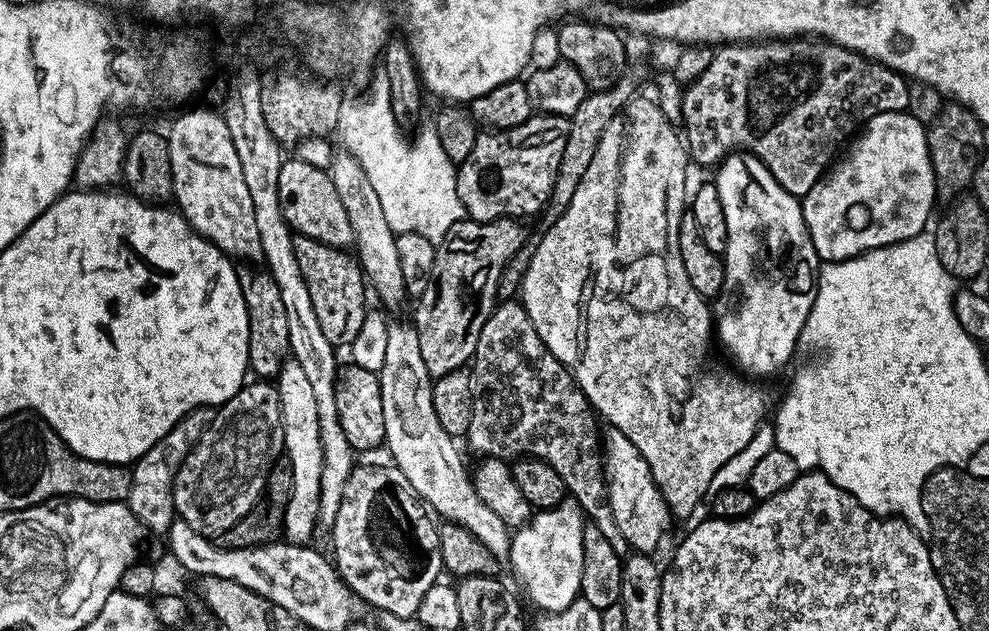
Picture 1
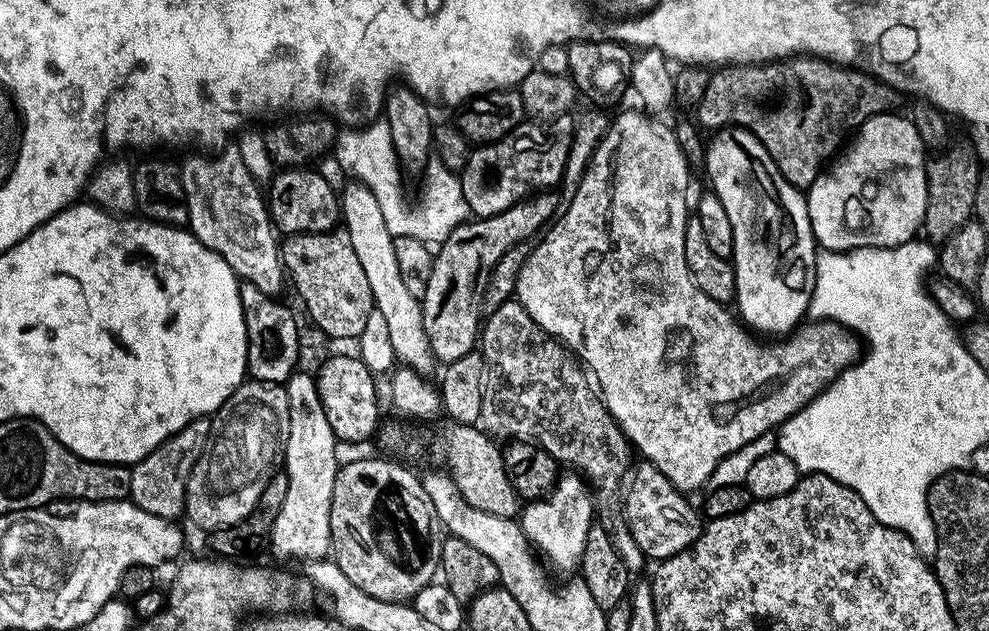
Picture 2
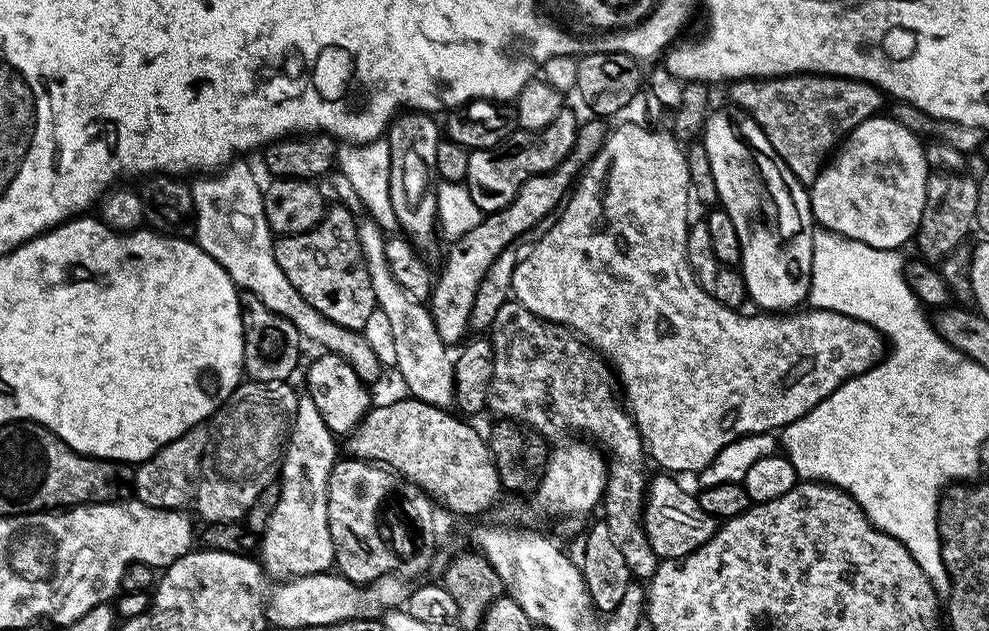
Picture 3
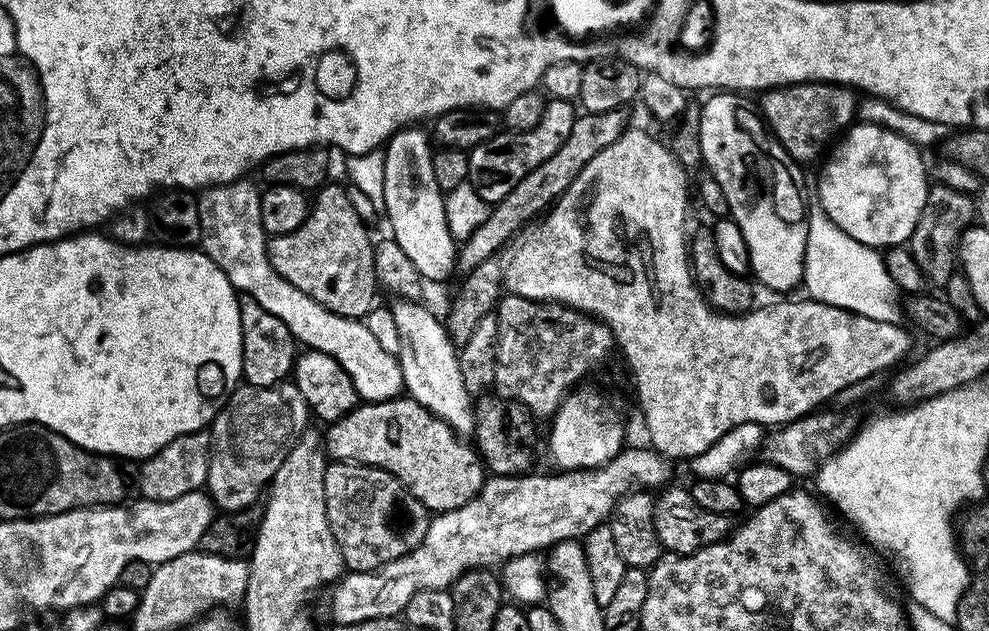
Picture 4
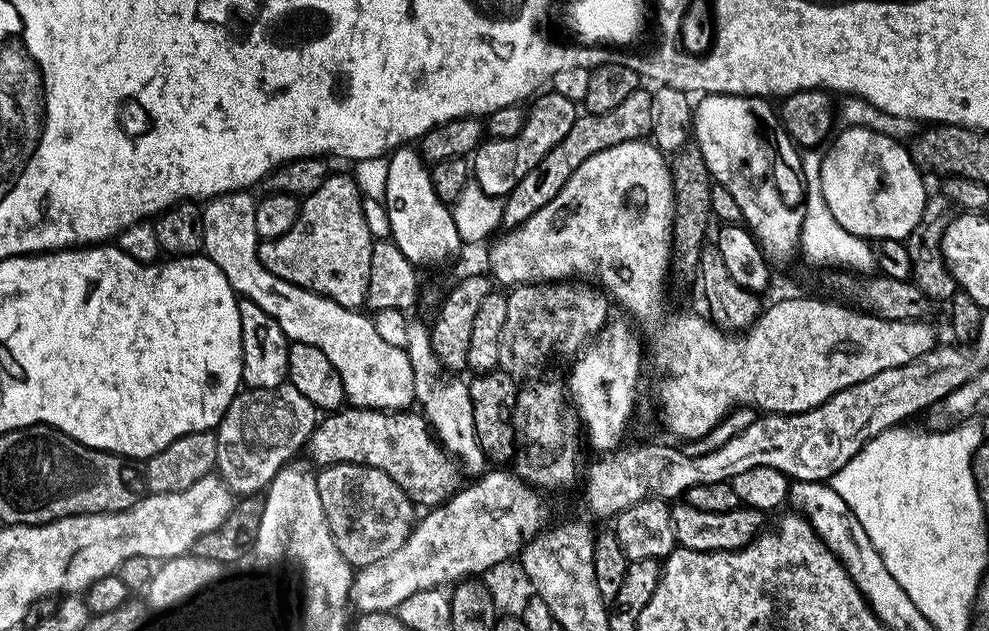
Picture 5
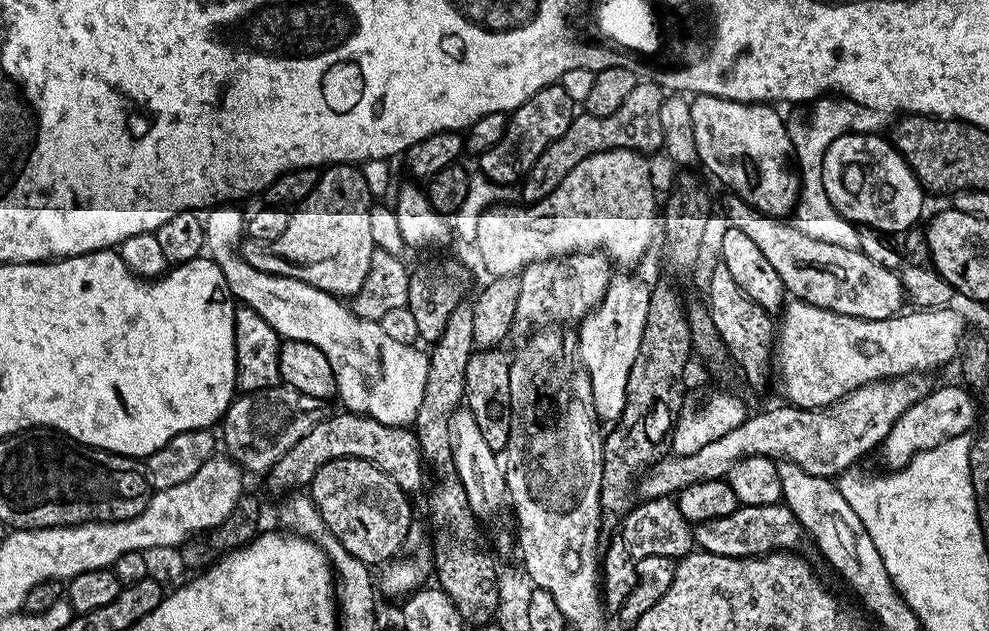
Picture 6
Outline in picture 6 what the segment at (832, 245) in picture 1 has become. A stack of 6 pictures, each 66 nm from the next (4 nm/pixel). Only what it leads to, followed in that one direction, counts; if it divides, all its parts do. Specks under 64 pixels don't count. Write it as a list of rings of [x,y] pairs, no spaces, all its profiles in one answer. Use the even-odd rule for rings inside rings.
[[[847,132],[834,138],[822,162],[822,186],[826,186],[826,198],[830,198],[840,215],[853,224],[877,228],[885,234],[904,234],[919,218],[926,193],[896,145],[882,137],[880,134]]]

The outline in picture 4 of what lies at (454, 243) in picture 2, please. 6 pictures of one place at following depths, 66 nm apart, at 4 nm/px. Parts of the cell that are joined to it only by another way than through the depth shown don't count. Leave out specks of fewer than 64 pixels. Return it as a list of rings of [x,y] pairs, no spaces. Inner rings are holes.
[[[610,110],[606,114],[594,114],[584,112],[577,115],[574,122],[574,130],[570,130],[566,142],[542,162],[510,194],[499,204],[489,211],[488,217],[472,234],[468,240],[463,241],[458,248],[458,264],[461,269],[469,270],[478,266],[479,263],[493,259],[497,255],[496,251],[519,230],[523,224],[528,224],[536,215],[539,217],[545,210],[551,209],[552,205],[560,199],[560,195],[572,185],[574,178],[606,146],[610,146],[619,136],[629,127],[628,120],[624,117],[625,113],[621,110]]]

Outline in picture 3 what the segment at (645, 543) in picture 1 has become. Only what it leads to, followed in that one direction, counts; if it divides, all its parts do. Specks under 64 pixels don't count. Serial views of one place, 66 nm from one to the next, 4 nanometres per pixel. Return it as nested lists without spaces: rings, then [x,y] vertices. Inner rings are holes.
[[[659,474],[647,481],[646,495],[642,515],[644,517],[644,533],[660,560],[681,560],[689,556],[716,533],[718,521],[715,516],[702,510],[699,499],[692,496],[679,484],[672,474]]]

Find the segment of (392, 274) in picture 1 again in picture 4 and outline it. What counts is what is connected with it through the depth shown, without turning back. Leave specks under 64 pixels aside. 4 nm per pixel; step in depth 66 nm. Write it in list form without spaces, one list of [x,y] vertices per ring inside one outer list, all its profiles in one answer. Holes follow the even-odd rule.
[[[393,299],[390,304],[394,322],[398,322],[398,359],[404,392],[426,410],[442,418],[459,436],[468,438],[476,427],[474,396],[466,390],[459,369],[458,348],[452,343],[445,321],[435,316],[424,302]]]

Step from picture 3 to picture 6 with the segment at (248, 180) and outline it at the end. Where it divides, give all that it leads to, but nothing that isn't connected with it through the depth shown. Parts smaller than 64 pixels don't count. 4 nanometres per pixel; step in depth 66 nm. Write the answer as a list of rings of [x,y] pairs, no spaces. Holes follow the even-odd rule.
[[[232,206],[213,207],[207,213],[209,216],[203,217],[204,247],[210,259],[222,270],[226,286],[230,286],[233,297],[243,307],[258,310],[258,314],[262,314],[262,318],[266,318],[266,322],[270,322],[270,326],[274,326],[274,330],[284,340],[301,340],[318,346],[318,350],[322,350],[322,354],[326,354],[330,361],[330,370],[334,370],[336,379],[338,400],[344,403],[341,405],[347,411],[356,412],[359,416],[369,416],[395,428],[411,425],[422,405],[423,391],[426,390],[429,357],[424,352],[420,353],[419,347],[389,338],[377,321],[358,318],[347,303],[341,302],[329,292],[323,292],[294,278],[282,278],[254,270],[254,266],[245,262],[242,255],[242,237],[246,232],[245,213],[228,207]]]

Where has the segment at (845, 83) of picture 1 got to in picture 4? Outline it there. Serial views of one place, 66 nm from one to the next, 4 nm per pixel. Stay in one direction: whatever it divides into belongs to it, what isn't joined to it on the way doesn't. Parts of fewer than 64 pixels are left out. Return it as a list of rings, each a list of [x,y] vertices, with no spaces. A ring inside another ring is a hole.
[[[788,84],[785,88],[767,89],[759,97],[758,111],[768,125],[768,131],[792,155],[793,160],[819,161],[820,151],[824,147],[827,149],[857,119],[856,96],[853,89],[842,84]]]

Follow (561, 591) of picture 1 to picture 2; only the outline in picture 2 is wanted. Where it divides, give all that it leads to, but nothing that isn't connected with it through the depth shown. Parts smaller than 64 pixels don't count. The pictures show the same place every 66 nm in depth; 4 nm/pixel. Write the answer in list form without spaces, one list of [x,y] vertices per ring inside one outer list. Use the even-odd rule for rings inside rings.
[[[561,475],[555,487],[543,500],[529,501],[521,511],[520,525],[529,543],[560,570],[575,571],[585,549],[586,537],[595,519],[595,503],[589,485],[581,475]]]

